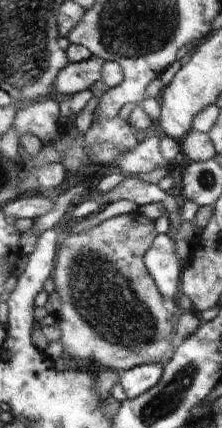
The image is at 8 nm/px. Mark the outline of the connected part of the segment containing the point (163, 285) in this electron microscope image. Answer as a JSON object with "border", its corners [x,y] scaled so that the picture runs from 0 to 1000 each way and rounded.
{"border":[[[761,544],[716,547],[694,561],[653,596],[653,617],[716,680],[779,689],[820,638],[806,614],[797,614],[797,600],[788,600],[779,563],[761,558]]]}

